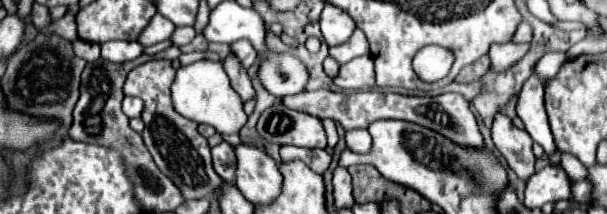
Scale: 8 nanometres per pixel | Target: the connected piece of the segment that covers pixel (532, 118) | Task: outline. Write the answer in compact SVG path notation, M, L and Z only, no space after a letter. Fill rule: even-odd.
M532 76L522 86L522 92L520 92L520 98L518 98L518 116L524 122L526 132L532 136L532 140L536 144L540 144L548 156L552 156L558 148L554 144L554 136L550 132L548 118L546 118L542 78Z

